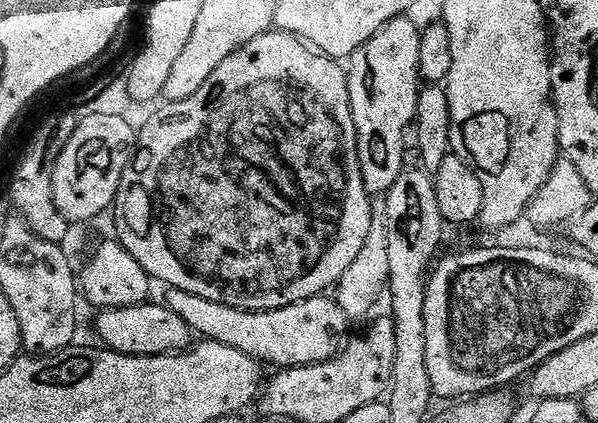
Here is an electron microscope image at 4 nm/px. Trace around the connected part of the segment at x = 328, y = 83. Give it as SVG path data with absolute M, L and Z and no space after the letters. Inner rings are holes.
M272 30L266 32L264 36L253 38L253 42L241 46L232 56L225 58L225 62L221 62L221 66L217 66L217 70L213 70L213 75L209 77L209 82L205 82L205 86L201 86L201 90L197 90L197 94L193 94L193 98L185 98L185 102L177 102L176 104L164 103L162 107L163 109L160 112L155 112L148 118L147 125L141 128L138 133L138 151L136 151L131 164L121 178L119 193L115 195L115 203L113 205L116 232L114 232L114 235L125 251L133 254L133 258L137 258L137 262L141 262L141 266L147 271L152 281L159 283L160 280L163 286L167 288L185 290L189 294L197 294L197 298L209 298L209 302L233 306L237 310L245 310L246 312L277 310L281 306L289 306L293 302L301 302L305 298L321 296L328 290L334 289L345 272L349 270L349 266L353 264L353 260L361 253L361 248L369 243L371 239L371 203L373 201L365 182L361 178L359 151L357 150L357 130L353 122L353 110L349 102L349 86L347 85L347 73L344 65L330 56L316 52L314 48L304 44L296 36L290 36L288 32Z

